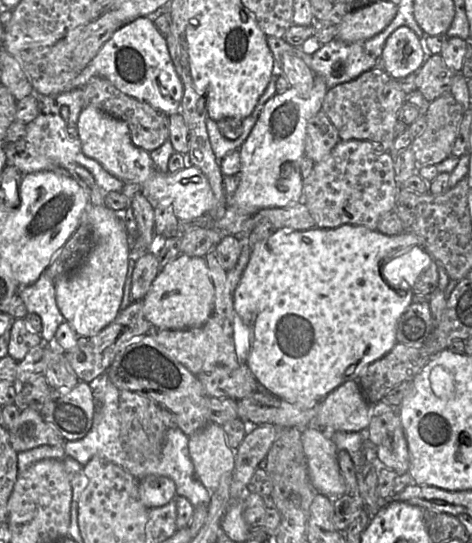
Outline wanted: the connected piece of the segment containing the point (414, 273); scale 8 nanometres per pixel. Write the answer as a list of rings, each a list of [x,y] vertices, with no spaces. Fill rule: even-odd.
[[[407,247],[396,252],[382,266],[382,275],[393,288],[399,291],[412,290],[431,261],[430,254],[423,247]]]

